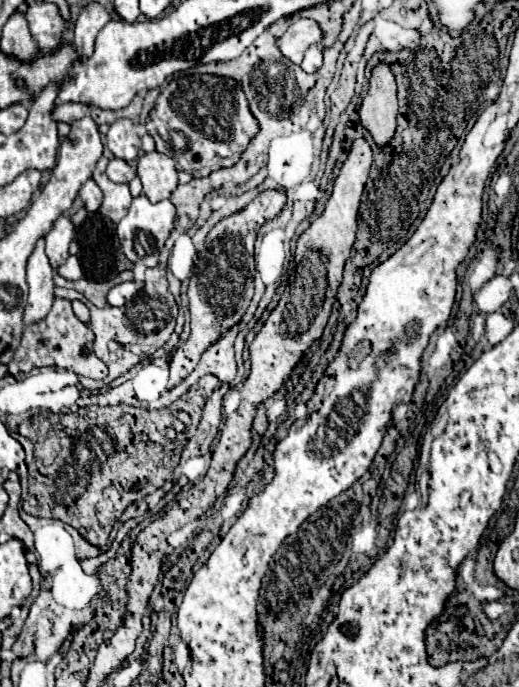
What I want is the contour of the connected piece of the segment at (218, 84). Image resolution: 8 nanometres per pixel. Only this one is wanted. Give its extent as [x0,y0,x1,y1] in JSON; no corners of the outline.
[146,75,258,177]

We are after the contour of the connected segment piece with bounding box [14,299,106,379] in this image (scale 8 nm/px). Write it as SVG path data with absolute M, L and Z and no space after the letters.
M56 299L50 313L42 323L34 323L34 327L26 327L20 347L14 353L14 361L18 363L20 371L32 371L34 367L62 367L74 371L76 375L90 377L90 379L104 379L106 365L94 355L92 351L94 333L88 325L84 325L72 311L72 303L66 299Z

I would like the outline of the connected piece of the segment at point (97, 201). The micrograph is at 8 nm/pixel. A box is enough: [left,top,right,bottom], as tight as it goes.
[80,179,104,213]

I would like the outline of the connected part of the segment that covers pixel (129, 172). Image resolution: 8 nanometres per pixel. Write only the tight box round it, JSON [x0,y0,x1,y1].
[106,159,136,183]

